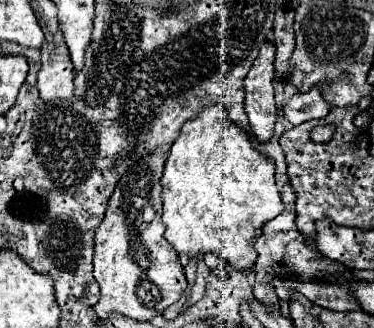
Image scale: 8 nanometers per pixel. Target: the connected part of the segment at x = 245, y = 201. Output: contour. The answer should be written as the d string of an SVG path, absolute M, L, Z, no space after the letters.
M221 103L205 107L195 119L189 119L171 145L165 161L165 173L161 179L163 187L163 223L165 239L175 247L179 255L201 257L207 251L215 251L221 259L233 267L247 271L255 265L255 239L263 225L283 211L279 189L275 185L275 163L267 155L259 153L247 133L231 121L227 107Z

